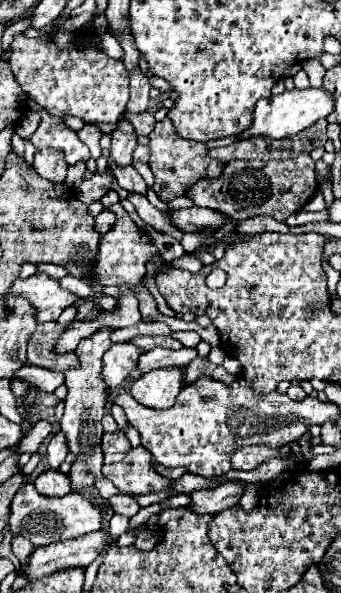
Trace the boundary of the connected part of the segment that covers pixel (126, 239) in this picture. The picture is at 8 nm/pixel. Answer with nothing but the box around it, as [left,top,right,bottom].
[96,204,220,346]

